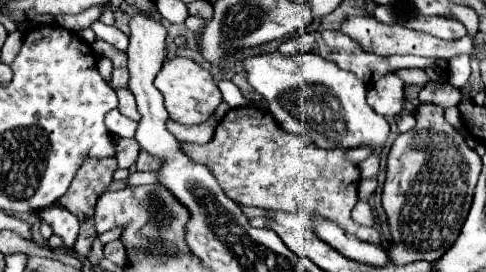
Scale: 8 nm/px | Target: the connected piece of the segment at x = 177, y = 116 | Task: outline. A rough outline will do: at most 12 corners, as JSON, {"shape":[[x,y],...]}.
{"shape":[[179,56],[155,86],[169,118],[209,120],[223,102],[213,76]]}

